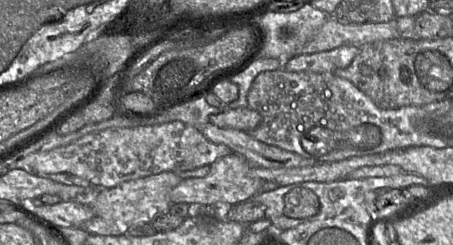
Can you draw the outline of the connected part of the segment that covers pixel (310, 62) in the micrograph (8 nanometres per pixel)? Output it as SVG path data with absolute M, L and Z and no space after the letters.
M342 45L318 53L298 54L289 59L285 69L290 72L333 73L347 68L358 53L358 48Z

